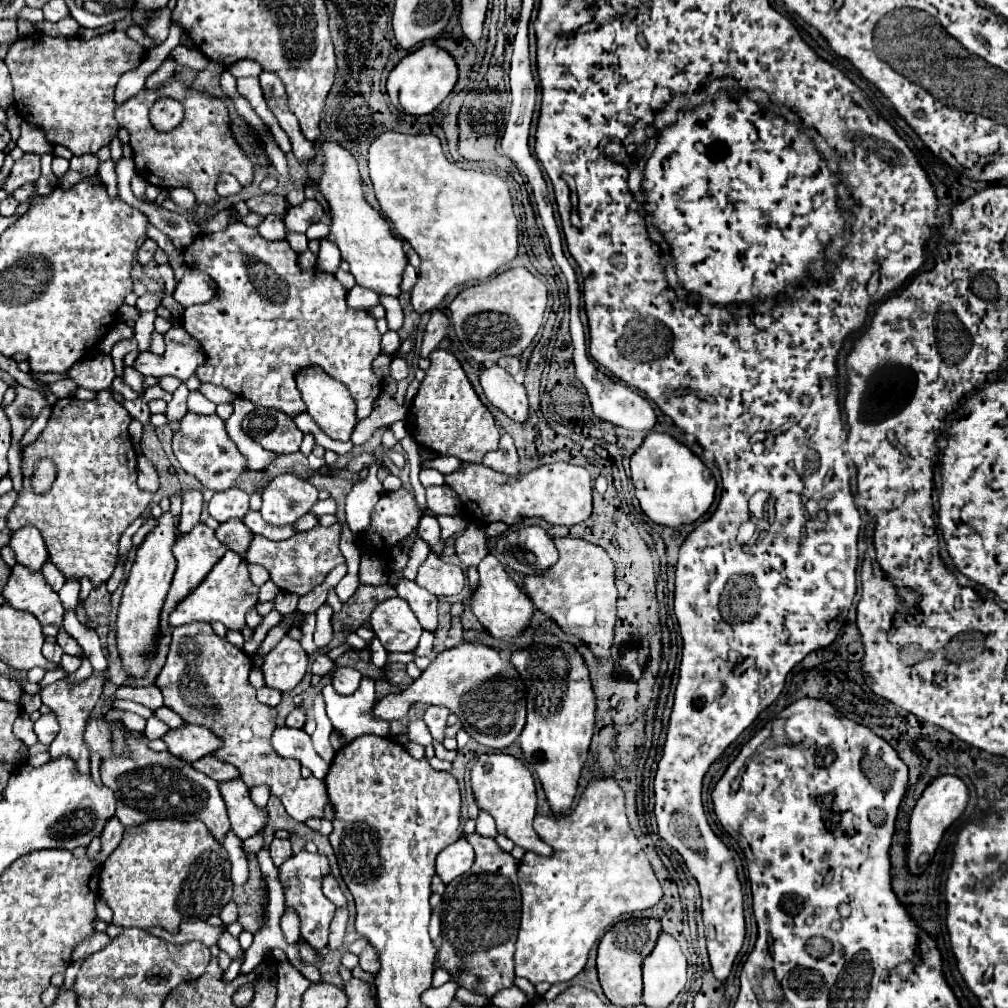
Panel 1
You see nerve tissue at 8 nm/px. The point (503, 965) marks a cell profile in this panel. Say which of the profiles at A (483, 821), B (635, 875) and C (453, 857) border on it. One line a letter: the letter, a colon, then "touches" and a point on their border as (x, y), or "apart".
A: touches (484, 835)
B: touches (520, 918)
C: touches (471, 865)

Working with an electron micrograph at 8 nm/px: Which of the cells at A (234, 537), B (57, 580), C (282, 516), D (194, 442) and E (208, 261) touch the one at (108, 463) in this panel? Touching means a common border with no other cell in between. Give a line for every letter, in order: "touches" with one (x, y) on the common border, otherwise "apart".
A: apart
B: touches (58, 568)
C: apart
D: apart
E: apart

